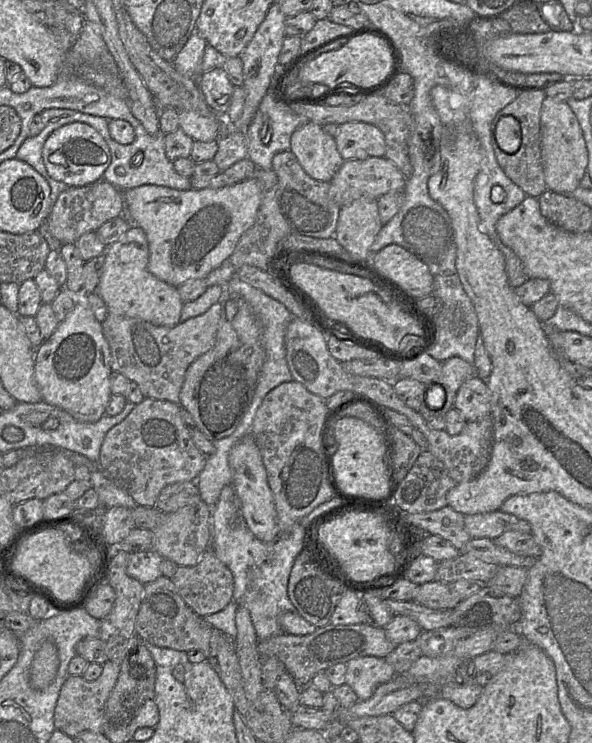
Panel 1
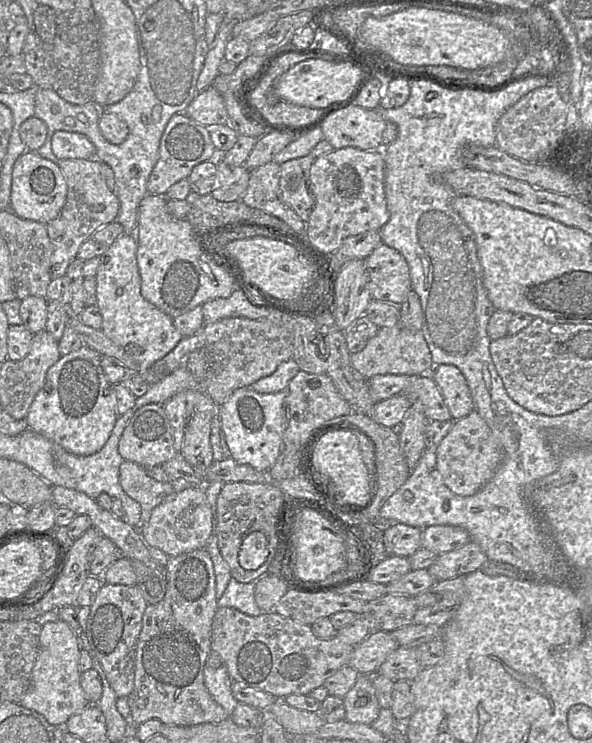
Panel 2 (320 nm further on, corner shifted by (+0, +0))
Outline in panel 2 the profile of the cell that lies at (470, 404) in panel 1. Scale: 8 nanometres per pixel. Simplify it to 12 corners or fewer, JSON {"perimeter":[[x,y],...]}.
{"perimeter":[[435,365],[435,381],[453,421],[473,410],[465,377]]}

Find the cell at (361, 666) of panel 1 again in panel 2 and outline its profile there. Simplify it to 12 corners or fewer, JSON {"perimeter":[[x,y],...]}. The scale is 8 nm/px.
{"perimeter":[[368,675],[343,697],[345,719],[372,724],[381,709]]}

